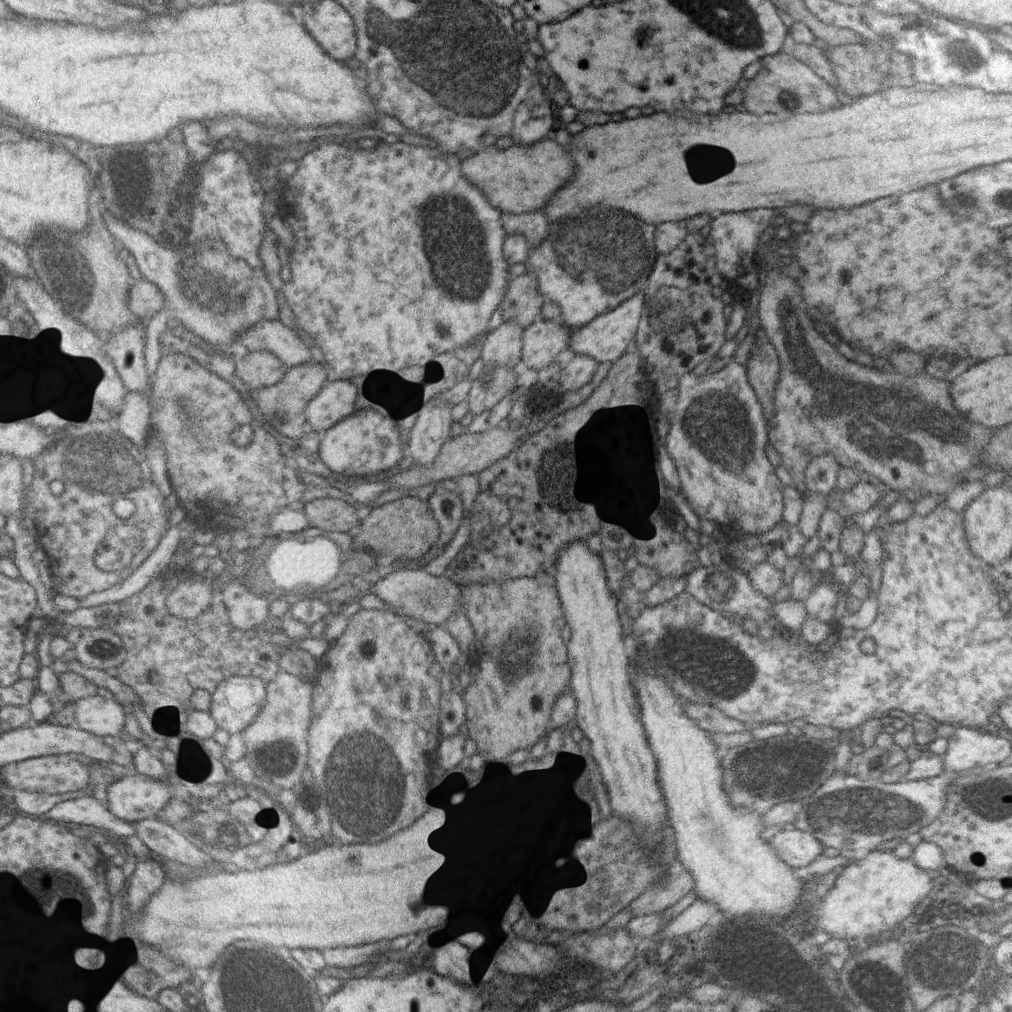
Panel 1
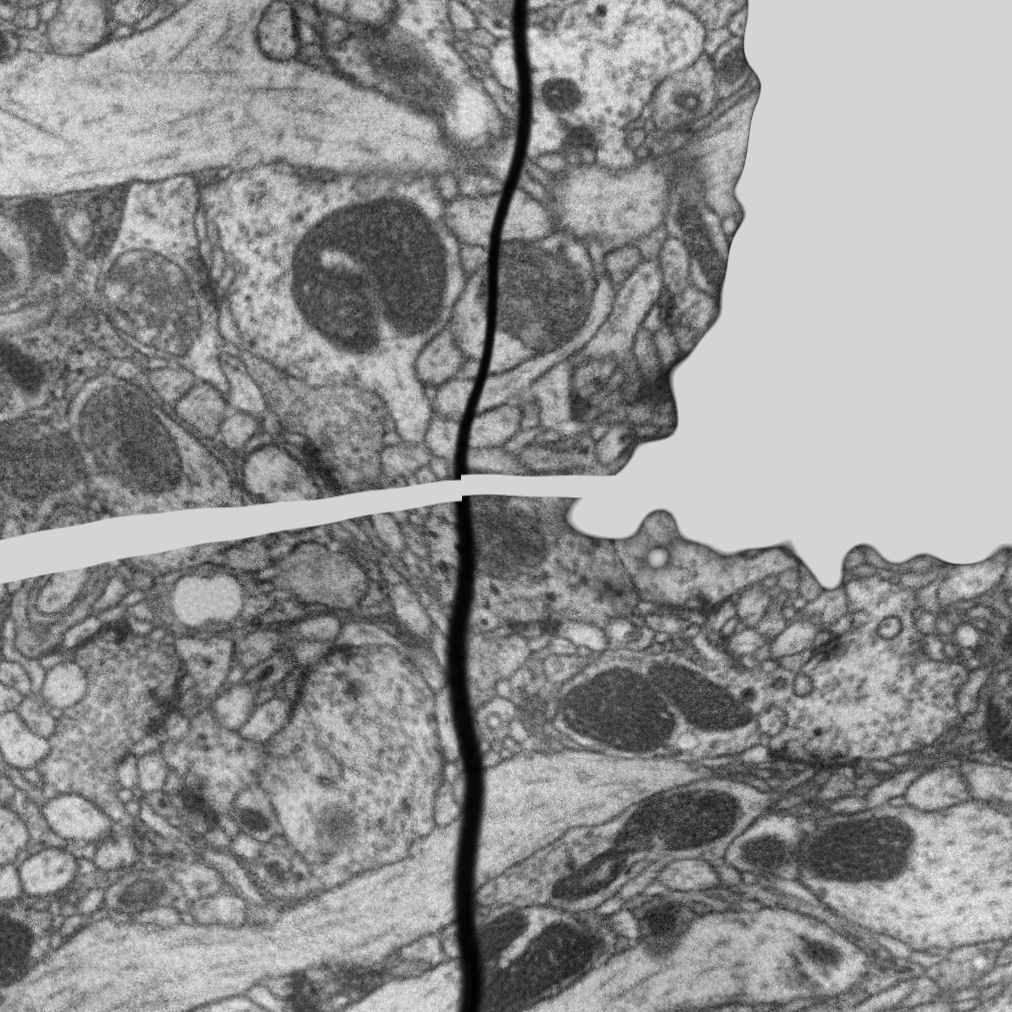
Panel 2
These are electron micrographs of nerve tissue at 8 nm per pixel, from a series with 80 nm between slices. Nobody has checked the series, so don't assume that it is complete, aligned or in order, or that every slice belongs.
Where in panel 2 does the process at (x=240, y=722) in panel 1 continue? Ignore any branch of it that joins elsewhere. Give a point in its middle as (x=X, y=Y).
(x=236, y=704)

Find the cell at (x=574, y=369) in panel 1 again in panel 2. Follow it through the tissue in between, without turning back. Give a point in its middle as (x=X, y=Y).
(x=490, y=430)

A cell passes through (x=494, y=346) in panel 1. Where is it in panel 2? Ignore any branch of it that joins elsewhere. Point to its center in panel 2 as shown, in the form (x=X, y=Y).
(x=448, y=437)

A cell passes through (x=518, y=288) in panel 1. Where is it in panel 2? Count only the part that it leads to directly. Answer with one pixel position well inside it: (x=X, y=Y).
(x=442, y=359)

